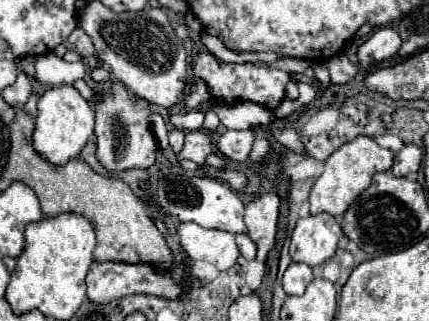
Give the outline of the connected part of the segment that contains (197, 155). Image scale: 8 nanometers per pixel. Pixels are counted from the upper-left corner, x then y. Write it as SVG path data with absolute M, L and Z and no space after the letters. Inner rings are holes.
M188 131L186 133L186 141L184 141L184 149L178 153L178 161L190 159L196 165L202 165L204 159L212 153L212 141L210 135L204 131Z

